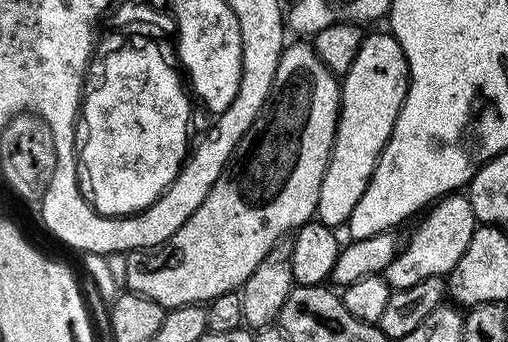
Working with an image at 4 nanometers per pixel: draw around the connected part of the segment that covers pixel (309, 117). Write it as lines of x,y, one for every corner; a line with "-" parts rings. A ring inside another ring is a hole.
289,43
285,47
274,74
274,86
268,95
268,107
258,114
254,126
242,138
218,182
210,186
206,202
186,218
182,230
167,240
159,251
127,253
127,291
150,298
165,310
187,304
207,305
209,300
218,298
218,294
243,289
246,278
254,274
258,262
270,254
275,244
315,217
318,190
322,186
322,174
326,174
340,117
340,80
320,61
311,43
296,43
300,44

